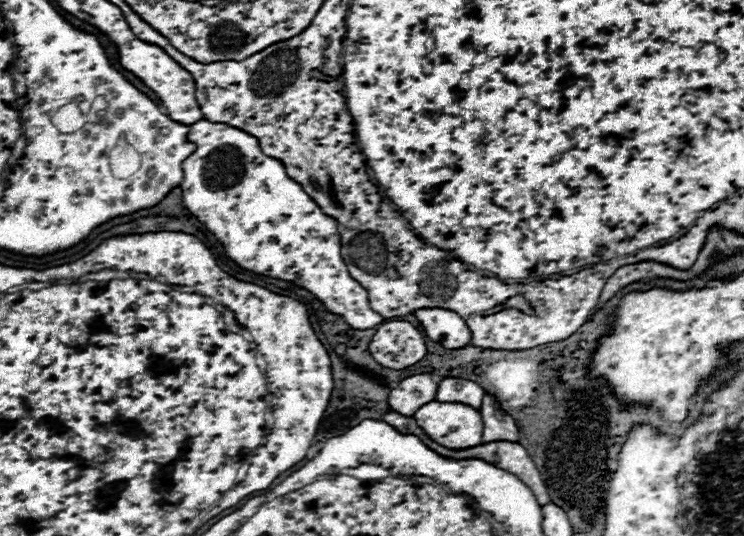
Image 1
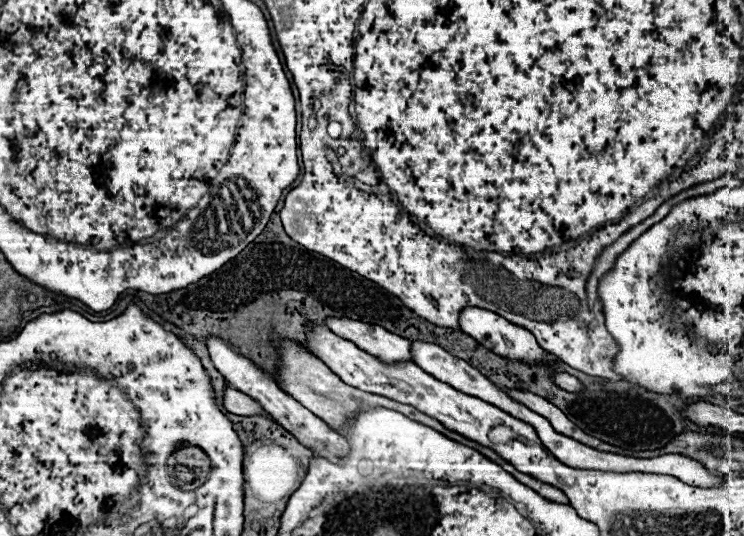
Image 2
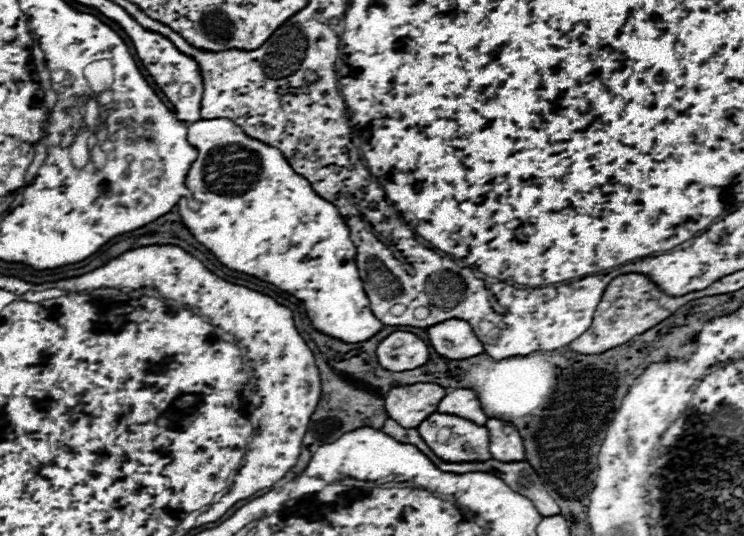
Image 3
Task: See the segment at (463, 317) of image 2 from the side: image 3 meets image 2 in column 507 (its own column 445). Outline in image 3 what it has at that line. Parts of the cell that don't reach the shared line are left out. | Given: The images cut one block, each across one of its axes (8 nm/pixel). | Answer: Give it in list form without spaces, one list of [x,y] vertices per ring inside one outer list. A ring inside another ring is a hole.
[[[444,320],[428,328],[432,348],[450,360],[462,360],[484,352],[482,342],[466,320]]]

